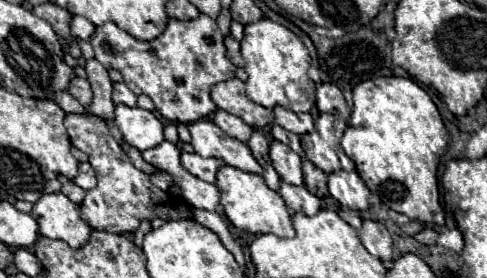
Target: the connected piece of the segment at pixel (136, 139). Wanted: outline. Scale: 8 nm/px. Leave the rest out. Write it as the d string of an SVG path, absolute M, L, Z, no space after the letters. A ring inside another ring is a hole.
M120 104L116 106L116 114L118 120L114 118L114 122L118 130L122 132L124 140L136 150L144 152L164 142L164 126L152 112L142 108L128 108Z

